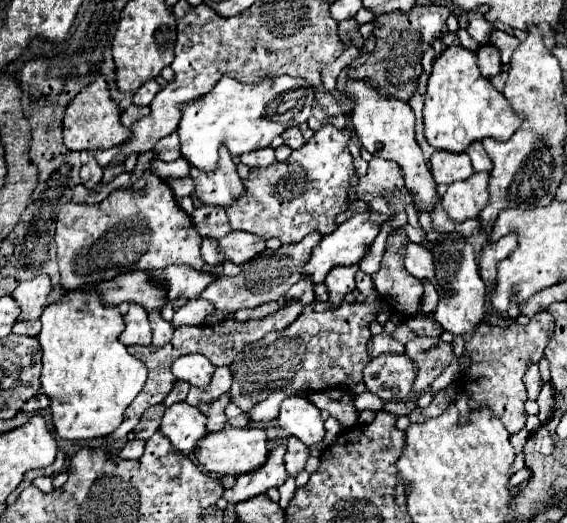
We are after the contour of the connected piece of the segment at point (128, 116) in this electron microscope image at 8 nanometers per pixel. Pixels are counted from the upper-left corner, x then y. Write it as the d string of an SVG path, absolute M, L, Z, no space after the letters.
M131 104L131 106L125 108L125 112L121 114L121 122L123 122L123 126L131 128L131 124L135 124L139 118L143 118L143 116L147 116L147 114L149 114L149 106L135 106L135 104Z

